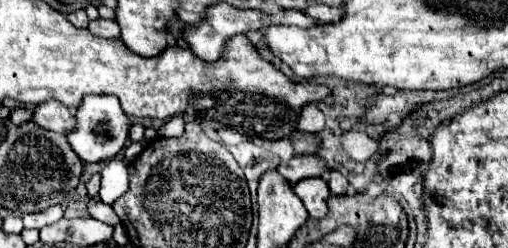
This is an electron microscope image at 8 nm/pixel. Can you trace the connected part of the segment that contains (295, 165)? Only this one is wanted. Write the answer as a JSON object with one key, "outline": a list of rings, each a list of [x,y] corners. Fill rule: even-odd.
{"outline":[[[301,154],[301,156],[293,156],[289,162],[281,162],[279,164],[279,174],[283,178],[287,178],[291,184],[303,180],[303,178],[311,178],[311,176],[321,176],[325,170],[325,164],[319,156],[315,154]]]}

